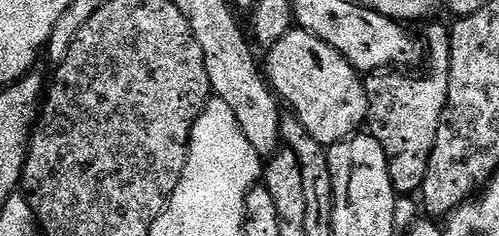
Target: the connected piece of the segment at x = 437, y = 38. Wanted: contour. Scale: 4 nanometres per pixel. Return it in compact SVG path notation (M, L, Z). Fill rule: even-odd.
M432 23L431 29L427 32L427 40L425 39L425 52L429 57L429 64L431 60L431 73L428 76L402 76L402 71L399 70L383 70L378 74L371 74L366 77L365 83L367 85L367 122L366 127L369 129L369 135L377 138L377 142L381 142L381 150L385 150L385 158L389 162L389 178L393 182L396 193L399 194L415 194L420 191L425 182L425 172L429 170L429 158L433 154L433 142L437 142L437 126L441 122L441 114L447 105L449 98L449 74L451 73L451 33L448 25Z

